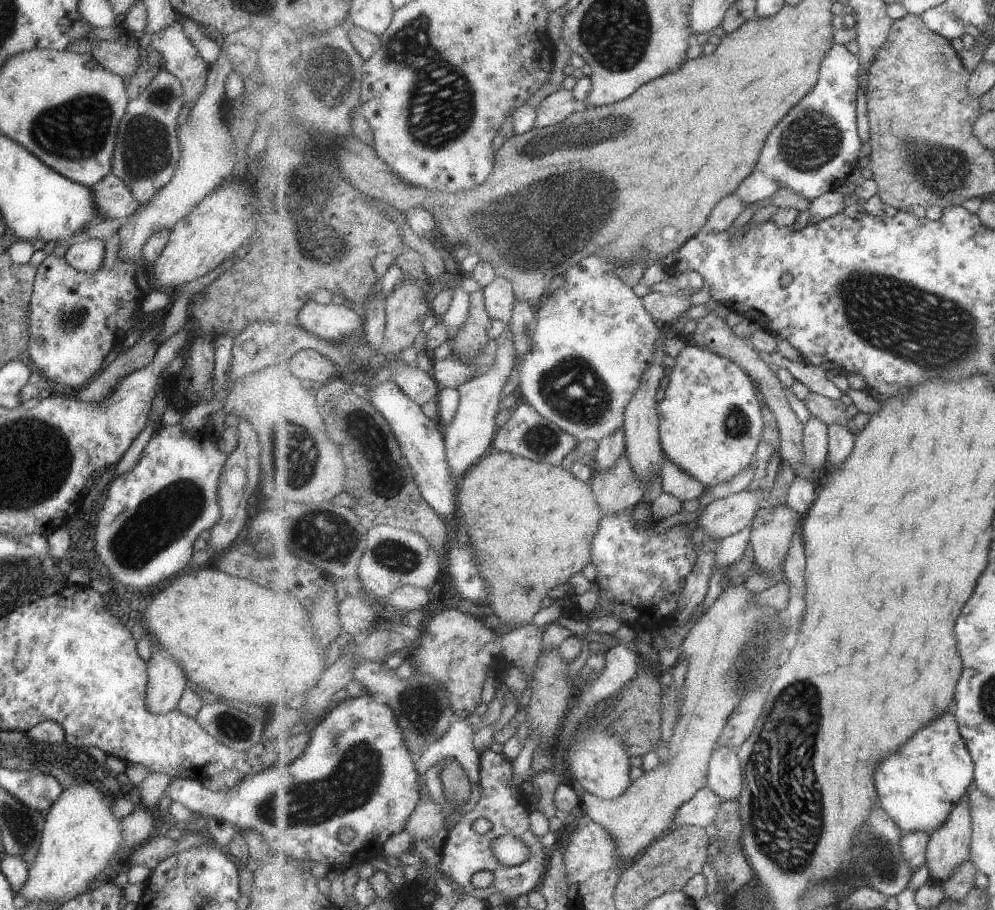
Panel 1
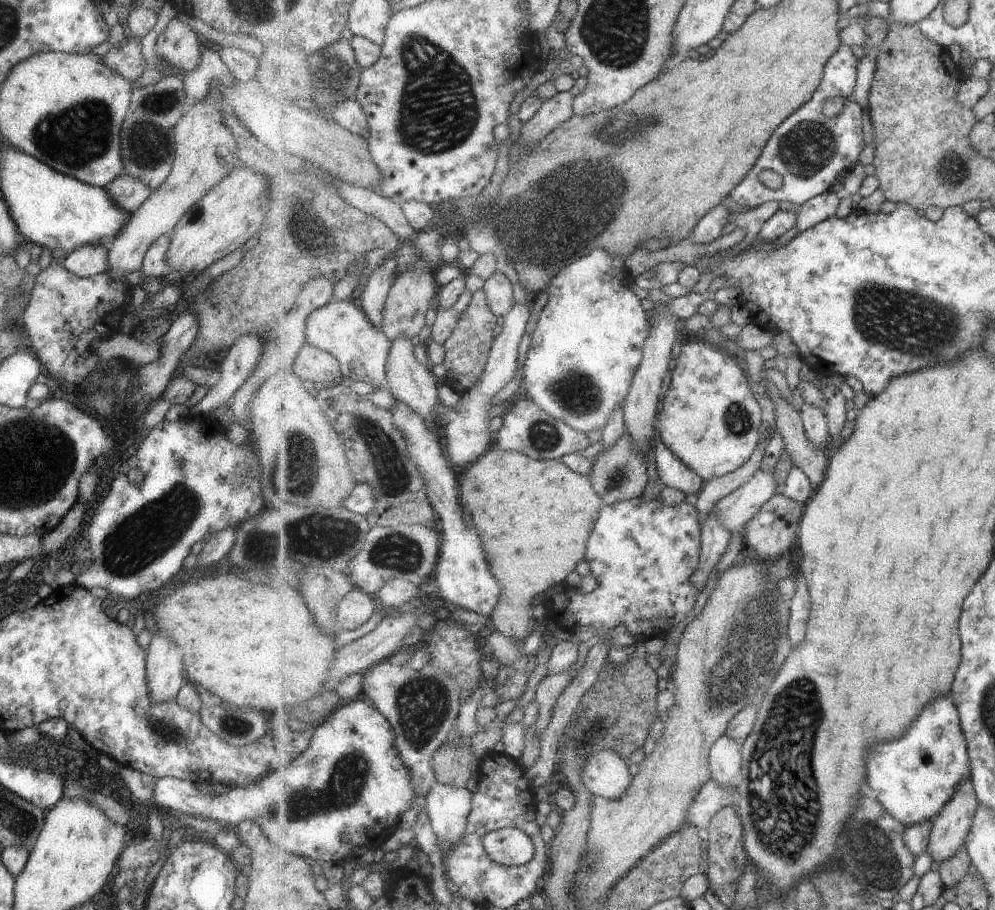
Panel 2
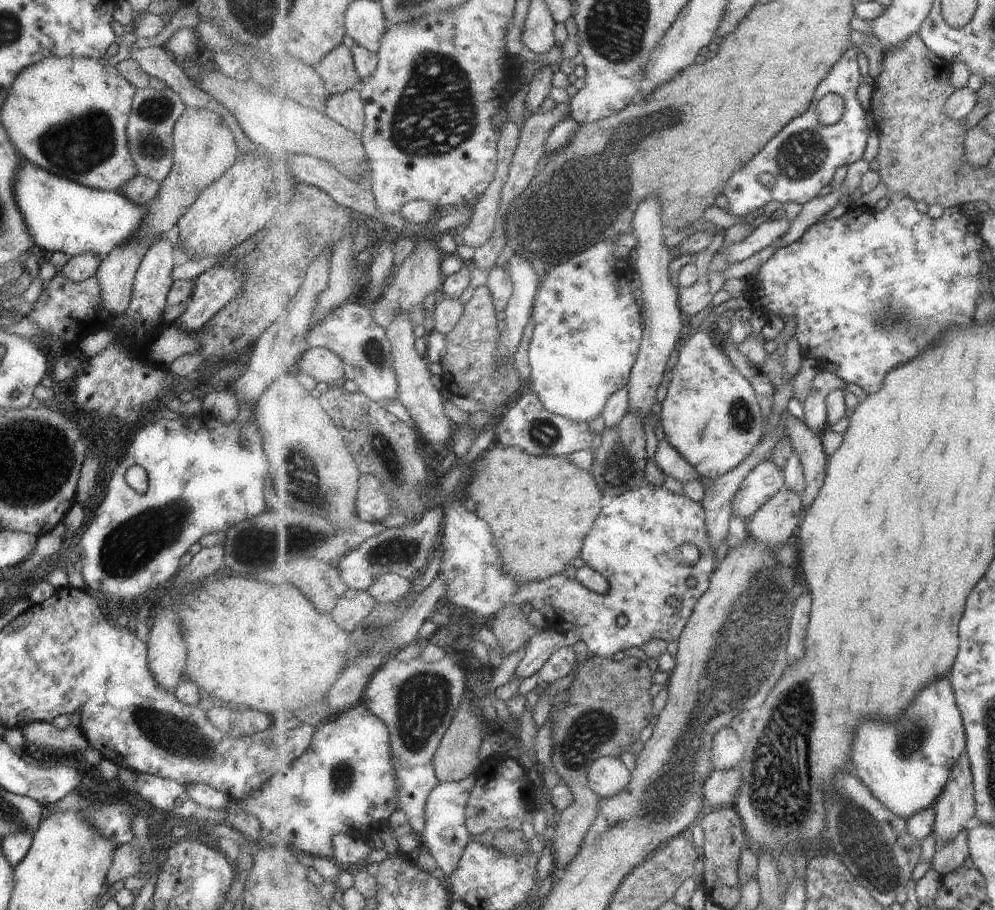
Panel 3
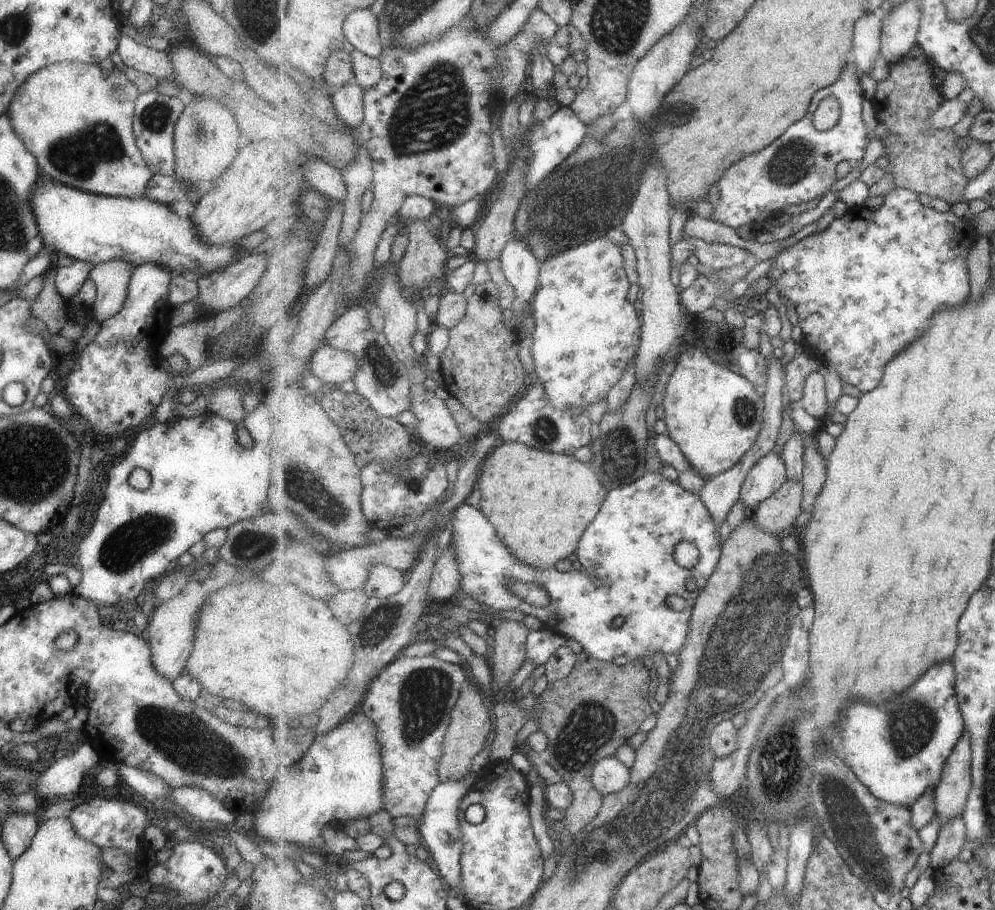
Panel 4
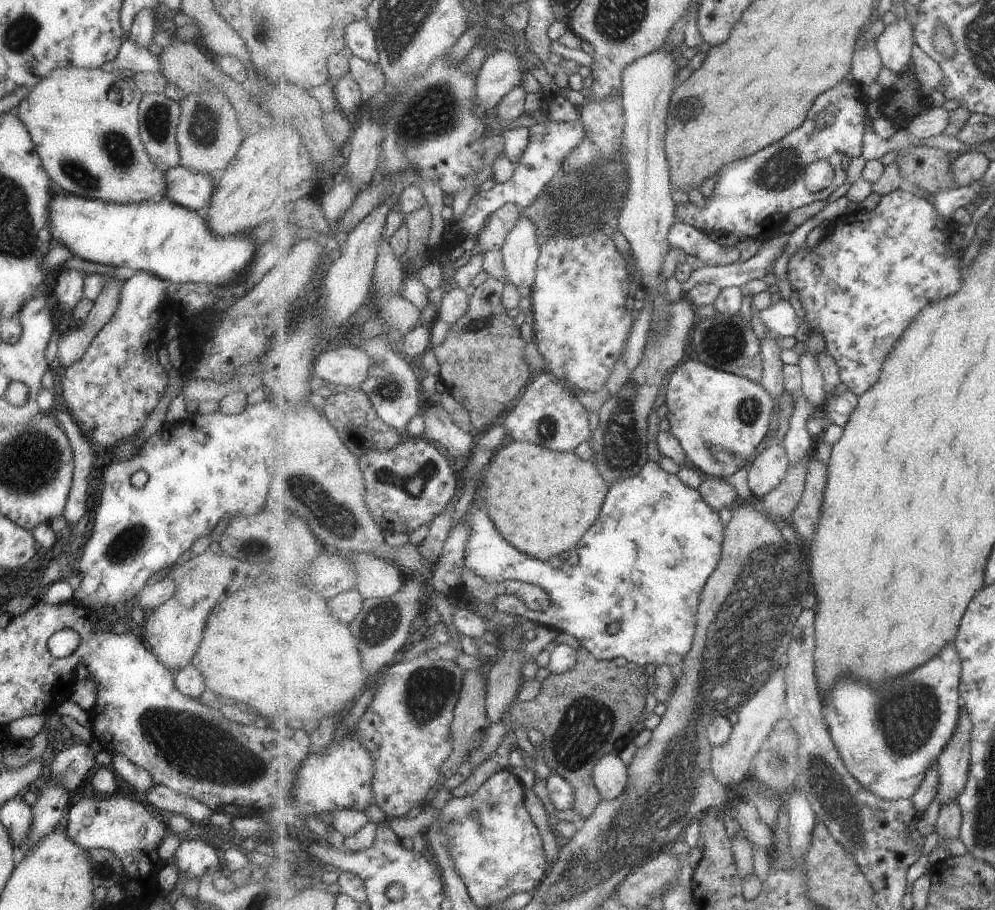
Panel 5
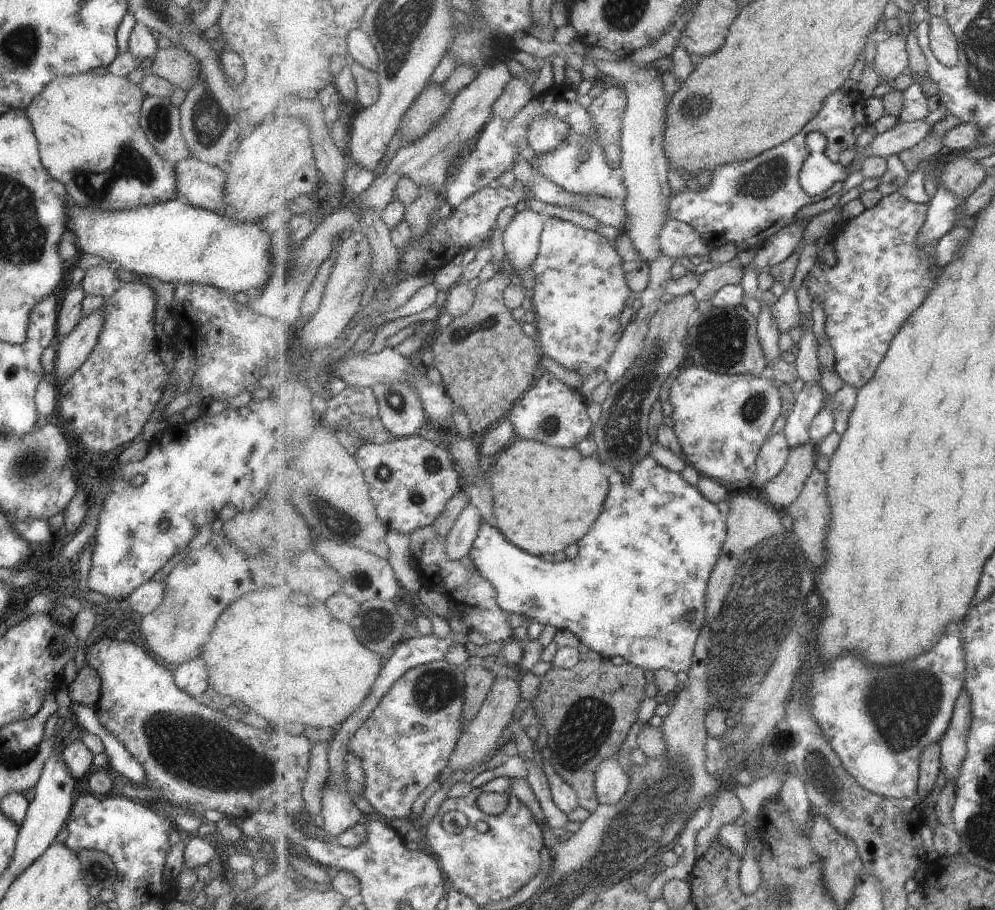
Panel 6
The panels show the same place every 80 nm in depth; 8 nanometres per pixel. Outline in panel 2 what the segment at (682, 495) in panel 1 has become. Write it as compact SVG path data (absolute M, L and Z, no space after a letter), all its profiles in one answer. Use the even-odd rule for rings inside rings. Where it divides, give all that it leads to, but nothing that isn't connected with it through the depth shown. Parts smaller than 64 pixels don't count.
M659 438L654 446L654 450L659 479L663 484L675 488L675 490L681 491L687 496L689 494L697 496L704 487L705 480L691 467L681 462L679 457L675 456Z

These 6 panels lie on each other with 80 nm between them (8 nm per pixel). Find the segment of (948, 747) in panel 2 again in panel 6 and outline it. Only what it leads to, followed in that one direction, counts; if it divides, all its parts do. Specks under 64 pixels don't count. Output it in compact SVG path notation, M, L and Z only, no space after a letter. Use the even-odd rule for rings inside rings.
M963 621L951 622L945 628L943 638L933 650L917 656L905 664L891 668L869 668L861 660L847 660L847 652L824 667L815 665L815 674L810 678L811 714L819 722L825 740L831 744L845 770L857 783L874 794L889 799L917 800L919 792L921 752L929 744L943 740L955 704L965 687L967 656L963 648Z

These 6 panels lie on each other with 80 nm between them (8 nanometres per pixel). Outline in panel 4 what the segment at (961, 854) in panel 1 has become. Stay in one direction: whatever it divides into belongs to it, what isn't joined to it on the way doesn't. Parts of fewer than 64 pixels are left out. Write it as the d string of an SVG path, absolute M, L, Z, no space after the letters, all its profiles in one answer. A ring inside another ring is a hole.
M966 728L958 746L948 759L942 782L936 788L936 816L941 825L963 817L973 788L972 748Z

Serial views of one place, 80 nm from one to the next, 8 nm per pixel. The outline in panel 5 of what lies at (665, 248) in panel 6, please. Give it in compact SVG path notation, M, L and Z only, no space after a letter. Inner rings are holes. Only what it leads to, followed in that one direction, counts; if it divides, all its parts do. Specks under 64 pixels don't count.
M679 220L669 231L671 247L683 249L710 267L736 263L741 254L736 247L725 247L709 240L707 233Z

